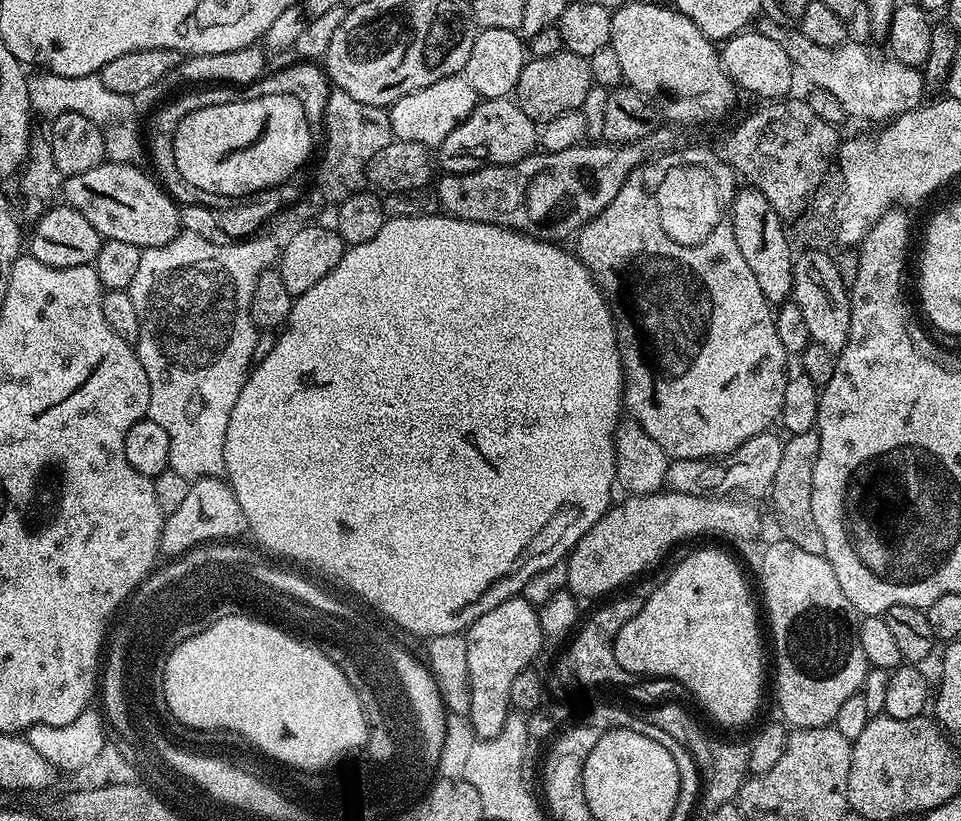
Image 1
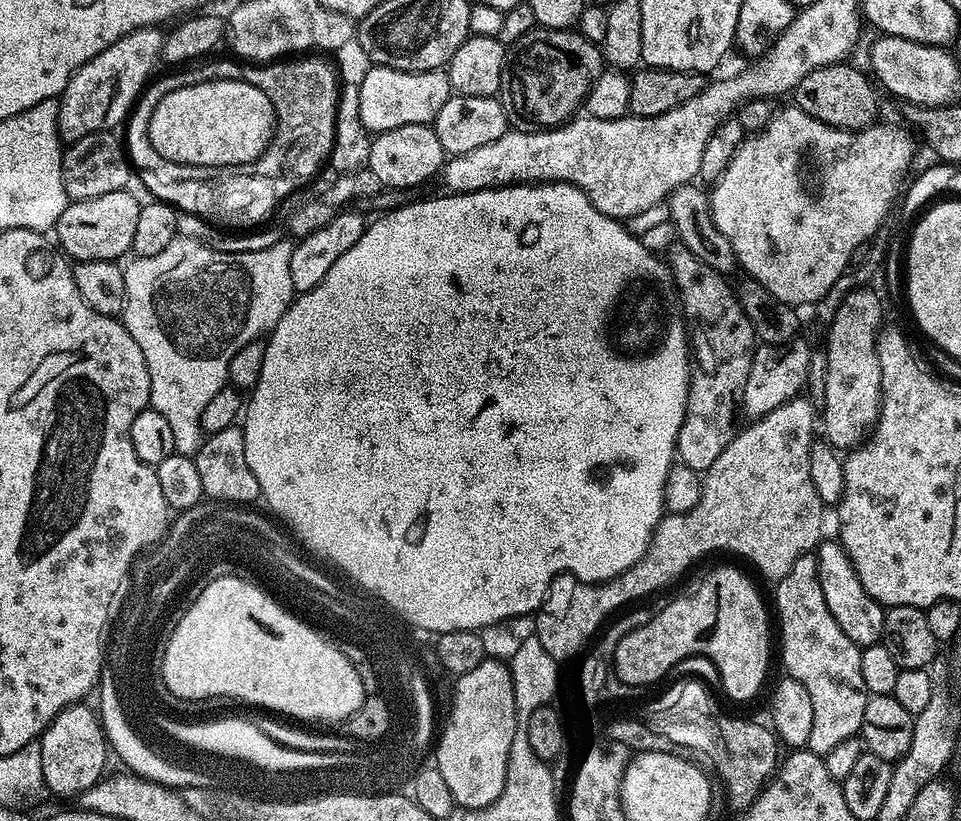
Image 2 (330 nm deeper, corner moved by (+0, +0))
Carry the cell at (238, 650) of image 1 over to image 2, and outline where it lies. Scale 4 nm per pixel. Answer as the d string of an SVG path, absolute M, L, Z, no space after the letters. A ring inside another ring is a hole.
M240 576L218 578L198 594L165 647L163 678L169 693L181 702L203 702L207 696L233 696L293 721L297 716L344 716L360 704L360 684L337 651L318 639L310 626L296 624L296 619L285 616L280 608L264 599L259 585Z

